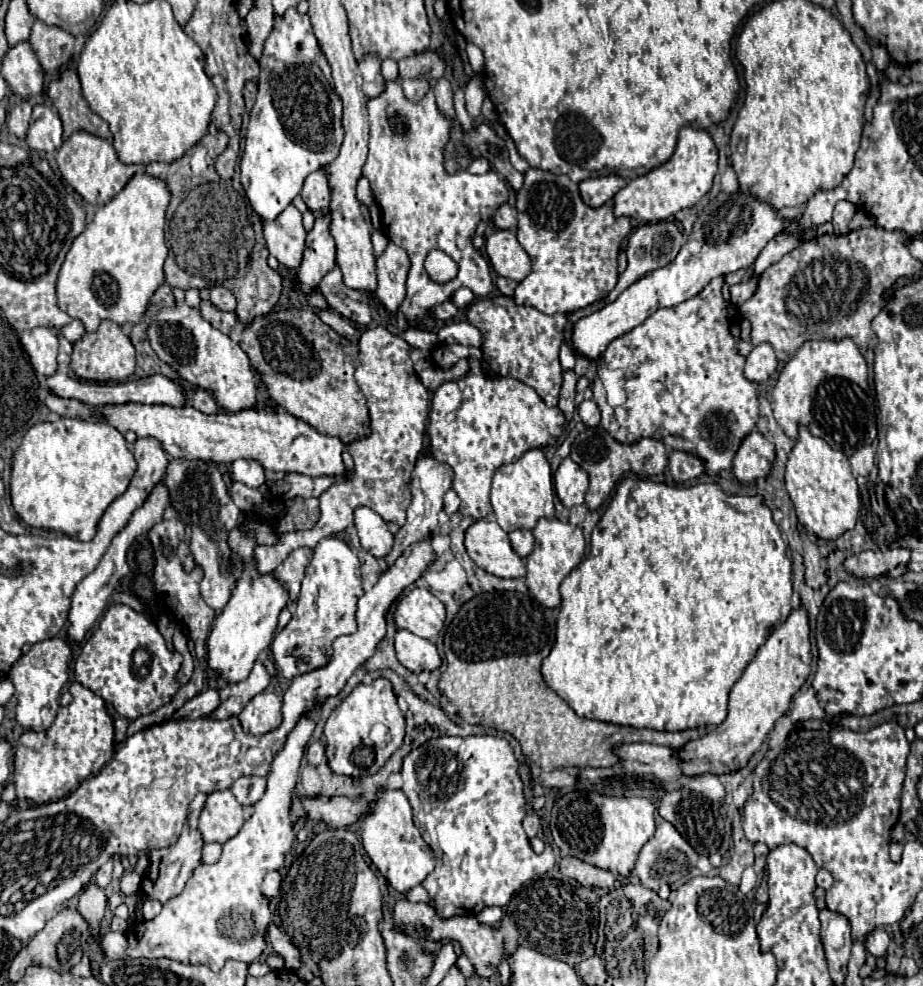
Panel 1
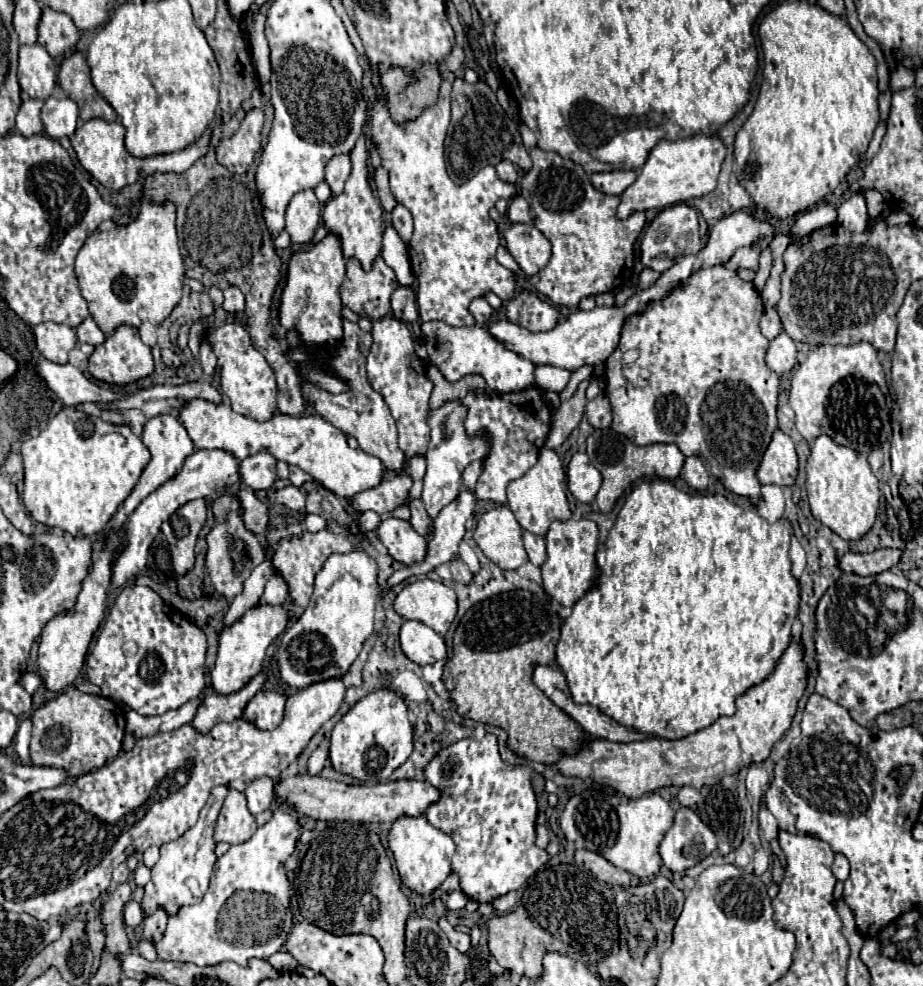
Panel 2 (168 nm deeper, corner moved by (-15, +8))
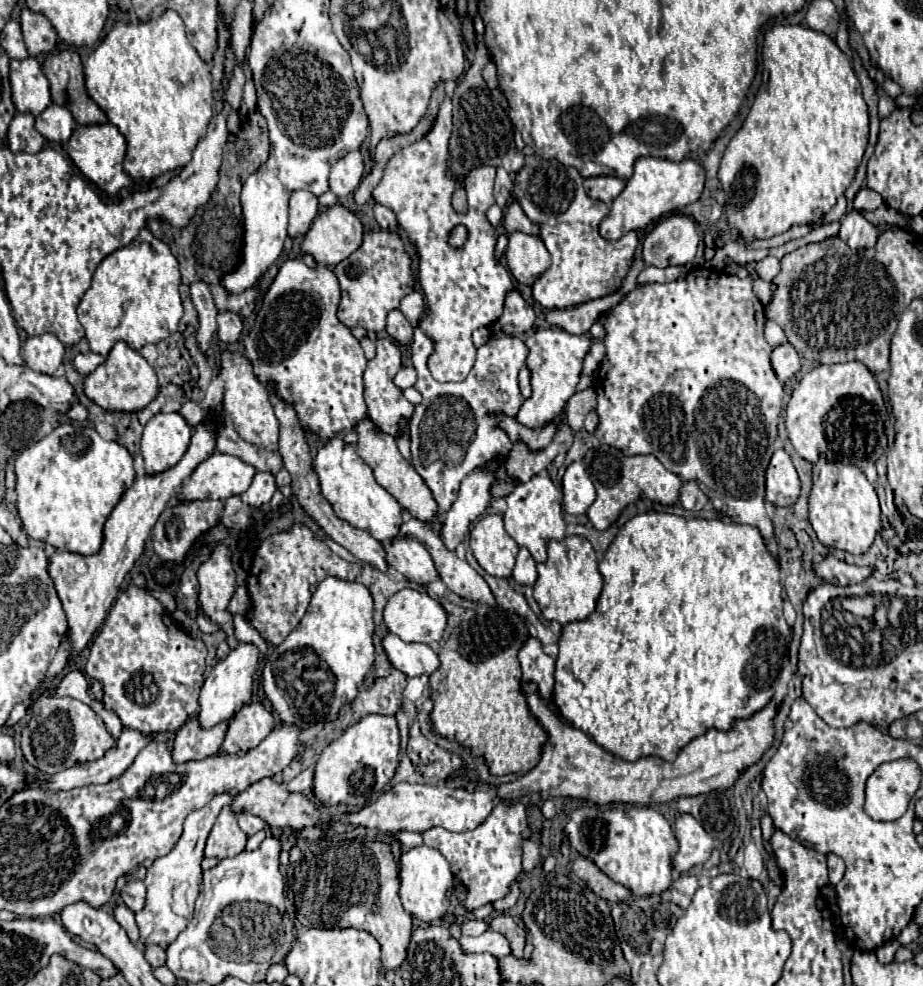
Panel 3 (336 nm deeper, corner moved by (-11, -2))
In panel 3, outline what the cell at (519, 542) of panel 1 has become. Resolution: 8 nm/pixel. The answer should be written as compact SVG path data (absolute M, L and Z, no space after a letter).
M520 547L514 571L512 571L512 579L520 585L534 585L538 579L538 571L536 571L536 561L532 559L530 551L526 547Z

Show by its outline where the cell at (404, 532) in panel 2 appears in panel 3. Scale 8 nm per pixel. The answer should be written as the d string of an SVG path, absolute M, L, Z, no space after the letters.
M396 537L386 543L386 561L412 583L428 585L438 579L438 571L430 553L416 539Z

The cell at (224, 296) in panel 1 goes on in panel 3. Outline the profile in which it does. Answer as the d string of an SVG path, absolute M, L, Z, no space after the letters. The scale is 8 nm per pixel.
M220 311L218 313L218 337L224 343L238 341L242 333L242 319L232 311Z

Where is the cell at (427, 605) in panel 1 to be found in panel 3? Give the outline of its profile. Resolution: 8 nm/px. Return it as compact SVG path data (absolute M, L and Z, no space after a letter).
M402 589L394 597L390 597L384 609L384 621L390 633L398 635L402 641L420 641L420 643L434 643L440 641L446 629L448 615L438 599L430 597L426 591L416 589Z

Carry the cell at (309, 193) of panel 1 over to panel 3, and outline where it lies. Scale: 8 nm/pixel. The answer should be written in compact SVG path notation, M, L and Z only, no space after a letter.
M352 151L346 157L342 157L338 163L332 165L330 171L330 191L342 199L346 195L350 195L364 173L364 157L360 151Z

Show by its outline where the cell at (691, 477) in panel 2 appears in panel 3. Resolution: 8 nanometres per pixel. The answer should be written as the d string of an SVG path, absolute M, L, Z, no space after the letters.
M686 481L680 489L680 503L688 511L700 511L708 503L708 497L696 481Z

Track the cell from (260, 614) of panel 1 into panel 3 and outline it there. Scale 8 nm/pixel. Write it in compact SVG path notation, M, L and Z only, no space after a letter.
M240 643L236 649L228 653L226 659L218 661L212 671L208 673L202 691L200 691L200 725L202 727L214 727L220 721L230 719L244 703L250 701L252 697L252 683L254 683L254 673L258 667L258 647L252 643Z

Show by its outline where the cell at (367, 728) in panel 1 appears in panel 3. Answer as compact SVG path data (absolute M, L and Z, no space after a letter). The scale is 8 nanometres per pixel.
M366 715L334 739L320 755L314 771L314 795L324 805L348 803L364 807L374 795L380 795L386 783L398 769L400 733L396 717L392 715Z

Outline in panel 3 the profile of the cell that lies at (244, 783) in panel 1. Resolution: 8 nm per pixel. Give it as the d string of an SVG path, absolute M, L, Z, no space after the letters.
M240 811L238 813L238 825L246 835L254 835L256 831L260 831L264 827L264 821L248 811Z

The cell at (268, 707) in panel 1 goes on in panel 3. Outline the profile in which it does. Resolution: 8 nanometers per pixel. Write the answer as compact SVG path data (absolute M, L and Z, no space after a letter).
M262 703L244 705L232 717L222 749L242 755L244 751L260 745L274 729L274 715Z

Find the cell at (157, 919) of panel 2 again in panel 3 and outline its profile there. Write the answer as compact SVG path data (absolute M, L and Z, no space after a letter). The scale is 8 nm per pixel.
M152 943L152 945L146 945L146 947L144 947L144 957L146 957L146 961L148 961L152 967L158 967L158 965L164 965L166 951L164 951L160 945Z

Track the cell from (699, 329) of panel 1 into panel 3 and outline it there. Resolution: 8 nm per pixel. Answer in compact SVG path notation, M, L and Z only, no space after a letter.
M694 269L686 277L676 279L672 283L664 283L664 285L650 283L644 287L636 287L632 293L626 295L626 299L620 305L606 311L600 321L606 327L606 355L598 369L598 379L594 387L597 393L596 411L600 417L600 425L598 425L594 435L602 443L624 451L624 455L646 455L646 453L656 455L660 459L660 463L668 471L676 473L682 481L696 479L704 487L704 491L716 493L710 497L714 501L714 509L726 513L736 523L754 525L768 541L774 535L774 531L772 531L772 523L768 519L768 513L764 509L764 473L766 473L768 461L770 461L772 451L774 451L774 439L778 435L776 425L778 425L778 415L782 411L784 387L778 381L778 377L774 375L772 365L770 365L772 347L764 341L764 335L762 335L764 321L766 321L764 305L752 293L752 277L740 279L736 275L718 273L712 269Z

